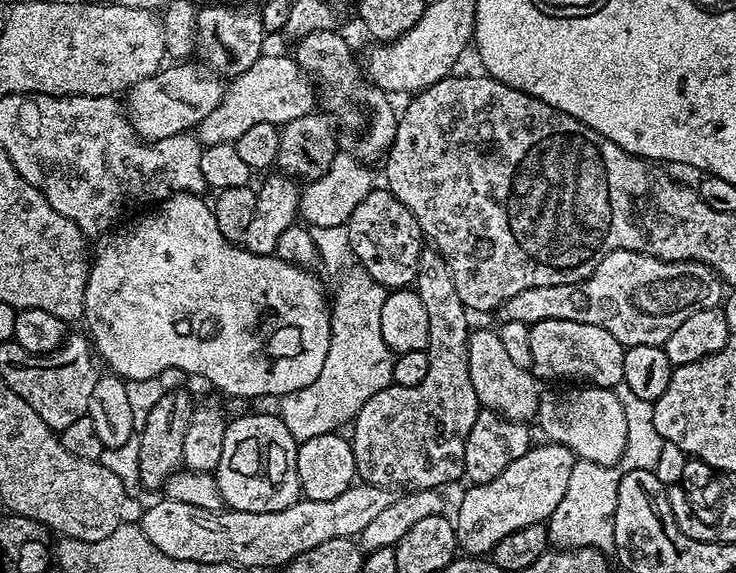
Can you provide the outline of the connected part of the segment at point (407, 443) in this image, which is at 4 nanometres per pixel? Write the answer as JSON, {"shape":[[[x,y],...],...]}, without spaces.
{"shape":[[[435,247],[420,249],[414,290],[430,318],[432,339],[426,349],[430,370],[418,386],[392,384],[371,396],[351,421],[350,439],[356,474],[363,483],[393,490],[440,490],[443,484],[465,479],[466,438],[482,410],[470,383],[470,312],[458,298],[446,258]]]}

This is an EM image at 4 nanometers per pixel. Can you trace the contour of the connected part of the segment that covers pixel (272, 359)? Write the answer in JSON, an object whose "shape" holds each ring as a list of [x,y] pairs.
{"shape":[[[178,192],[169,200],[163,201],[149,216],[133,222],[129,228],[117,227],[103,241],[100,253],[95,253],[88,270],[86,282],[86,294],[84,295],[84,319],[88,324],[86,329],[99,359],[109,364],[111,371],[125,381],[150,380],[155,381],[170,367],[180,367],[188,373],[189,377],[201,376],[209,380],[220,392],[228,396],[246,396],[253,398],[262,395],[274,395],[282,397],[294,390],[302,390],[302,386],[310,386],[318,374],[322,374],[322,362],[326,362],[326,354],[330,350],[330,338],[332,337],[332,314],[329,301],[324,300],[324,292],[320,289],[318,281],[312,277],[313,273],[306,268],[299,268],[296,264],[288,264],[285,260],[279,260],[276,255],[259,256],[253,252],[247,252],[243,246],[222,238],[222,230],[218,230],[216,219],[212,213],[212,204],[204,201],[203,195],[195,192]]]}

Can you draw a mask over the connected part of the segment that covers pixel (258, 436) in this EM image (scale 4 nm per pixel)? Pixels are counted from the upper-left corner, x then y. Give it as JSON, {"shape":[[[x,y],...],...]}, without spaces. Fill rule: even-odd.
{"shape":[[[252,412],[229,423],[224,430],[222,458],[215,470],[218,490],[225,505],[234,512],[286,510],[301,499],[296,450],[298,441],[286,430],[279,415]]]}

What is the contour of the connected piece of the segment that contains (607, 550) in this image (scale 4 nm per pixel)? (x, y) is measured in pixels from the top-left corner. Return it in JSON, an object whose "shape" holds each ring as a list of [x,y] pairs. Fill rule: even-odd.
{"shape":[[[624,383],[614,391],[626,414],[626,450],[619,464],[599,464],[577,459],[574,470],[570,470],[566,498],[558,502],[558,510],[554,510],[550,521],[550,540],[557,549],[597,548],[605,554],[615,553],[614,514],[618,510],[620,480],[630,470],[653,470],[661,457],[664,440],[654,427],[653,401],[638,398],[638,394],[634,394],[634,390]]]}

